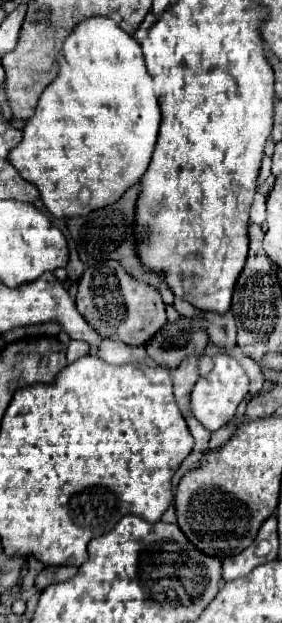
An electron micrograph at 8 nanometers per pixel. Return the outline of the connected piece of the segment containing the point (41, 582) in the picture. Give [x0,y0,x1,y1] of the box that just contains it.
[35,567,77,591]

